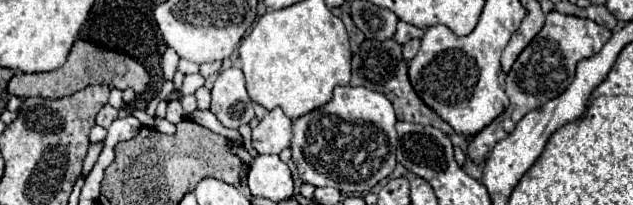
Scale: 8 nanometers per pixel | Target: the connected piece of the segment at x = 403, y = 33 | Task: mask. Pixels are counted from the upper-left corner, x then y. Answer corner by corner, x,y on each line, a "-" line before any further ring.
398,21
398,31
396,31
396,41
400,45
406,45
410,39
416,39
416,37
422,37
424,35
424,29
418,29
410,23
404,23
404,21

